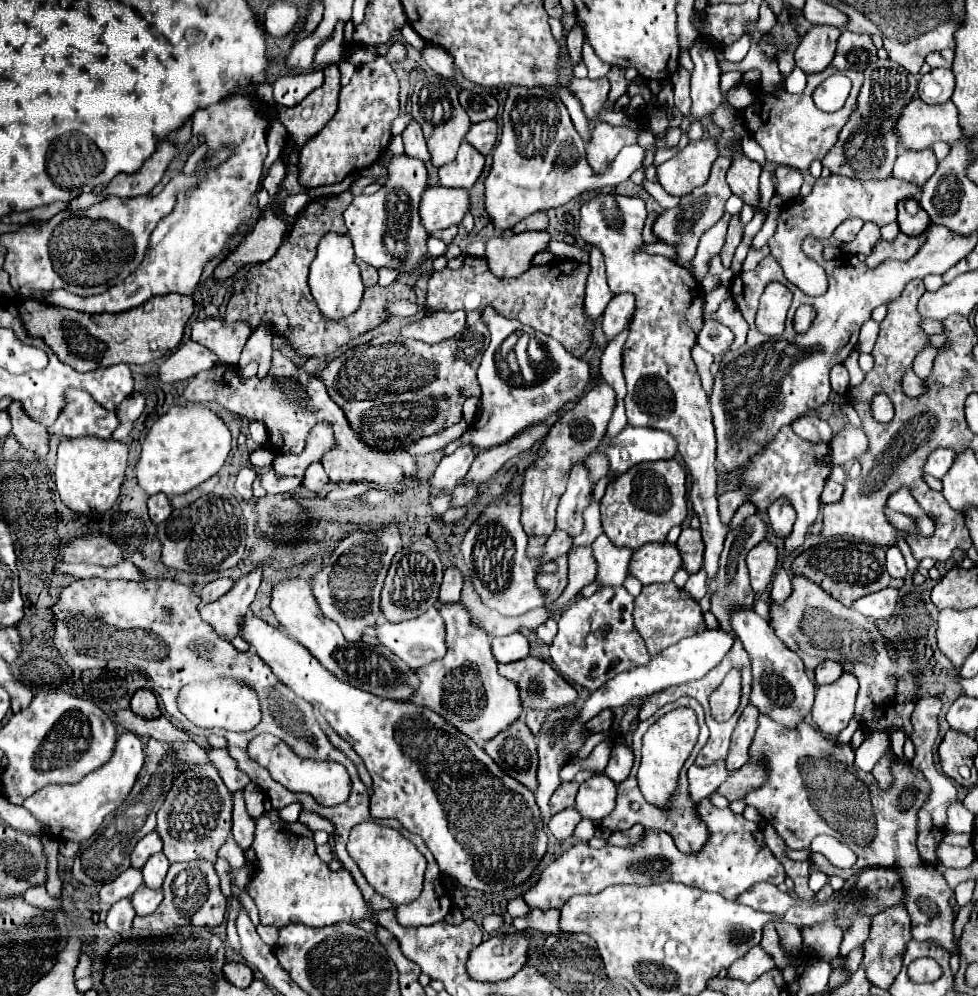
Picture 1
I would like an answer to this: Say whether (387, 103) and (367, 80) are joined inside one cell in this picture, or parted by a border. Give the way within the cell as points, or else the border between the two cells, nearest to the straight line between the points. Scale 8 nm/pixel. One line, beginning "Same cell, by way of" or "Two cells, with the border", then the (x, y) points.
Same cell, by way of (388, 98), (368, 93)

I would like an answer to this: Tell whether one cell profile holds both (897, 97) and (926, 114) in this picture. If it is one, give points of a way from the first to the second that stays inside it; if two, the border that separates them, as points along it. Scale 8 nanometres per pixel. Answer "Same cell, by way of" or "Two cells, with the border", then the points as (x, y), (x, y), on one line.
Two cells, with the border (902, 147), (899, 134), (896, 134), (896, 124), (900, 119), (903, 109), (917, 97)

